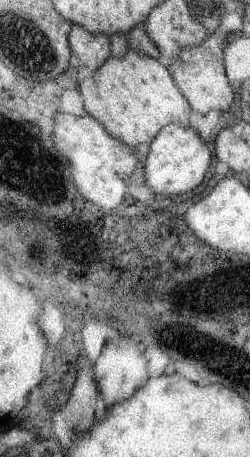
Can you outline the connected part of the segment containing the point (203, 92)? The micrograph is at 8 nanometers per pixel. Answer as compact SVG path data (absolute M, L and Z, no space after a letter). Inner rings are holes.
M207 36L206 40L196 47L186 47L168 66L173 82L179 87L180 93L188 98L189 106L200 115L204 115L211 109L219 112L227 111L233 98L223 72L223 54L221 54L221 46L217 44L218 40L214 36Z

